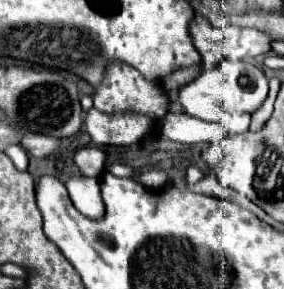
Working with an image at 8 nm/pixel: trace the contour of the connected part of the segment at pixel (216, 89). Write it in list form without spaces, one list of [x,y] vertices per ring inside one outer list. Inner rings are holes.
[[[224,58],[218,66],[204,70],[200,76],[196,76],[192,82],[182,86],[174,98],[178,106],[190,116],[202,118],[202,120],[214,120],[218,112],[254,112],[268,96],[268,78],[260,66],[246,64],[242,60],[228,60]]]

